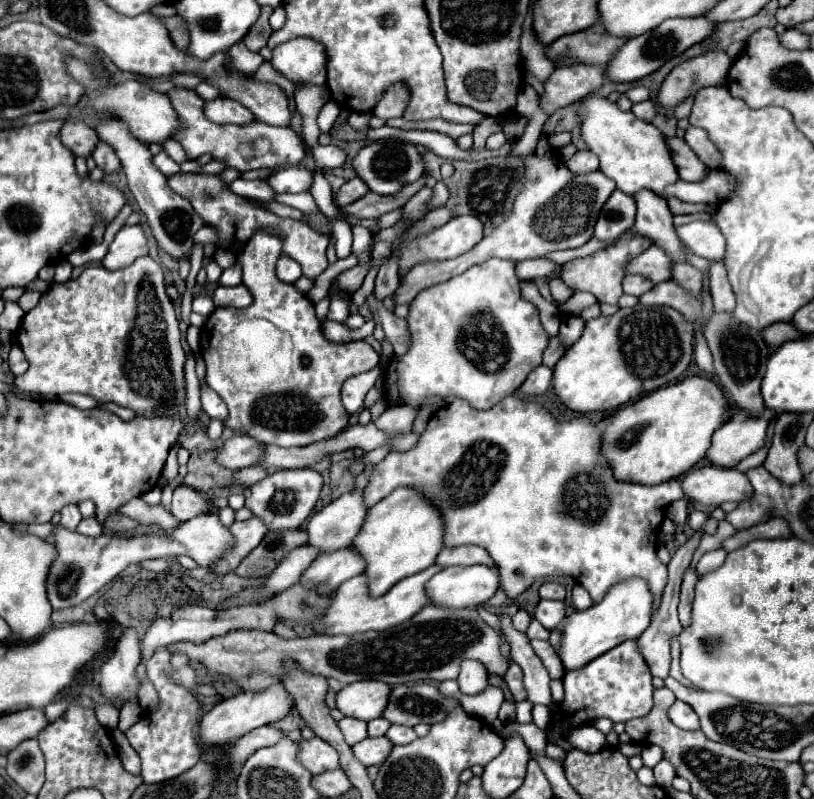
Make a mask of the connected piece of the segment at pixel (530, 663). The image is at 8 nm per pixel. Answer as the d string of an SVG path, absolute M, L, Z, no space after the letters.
M507 614L500 615L500 627L503 633L508 635L508 641L512 645L512 653L510 657L520 665L522 673L524 673L524 689L528 693L528 701L530 703L542 703L546 707L550 707L552 711L556 711L556 703L550 697L550 675L548 669L544 667L544 663L540 661L540 657L532 651L528 637L520 631L516 631L512 627L511 617Z

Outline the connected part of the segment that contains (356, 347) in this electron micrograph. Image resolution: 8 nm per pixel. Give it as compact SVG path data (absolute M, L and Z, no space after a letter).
M256 233L244 247L244 251L238 255L238 261L240 261L240 267L244 271L244 279L242 283L252 291L254 295L254 303L252 305L237 309L233 307L218 307L214 313L208 317L208 321L204 323L202 327L202 341L200 341L200 349L202 349L202 357L206 361L206 385L210 389L214 389L222 401L226 403L230 415L228 415L228 421L226 421L226 427L232 427L232 429L242 429L242 433L258 439L258 441L266 441L266 445L278 445L278 447L306 447L306 445L312 445L312 443L318 443L318 441L324 441L324 439L332 439L336 437L346 425L348 425L348 411L344 409L342 401L340 401L340 387L342 383L352 377L352 375L358 375L358 373L366 373L366 371L372 371L378 367L380 363L380 355L366 343L366 341L352 341L352 343L330 343L324 339L324 335L320 333L320 321L316 319L314 315L314 305L312 301L298 293L294 289L294 285L288 285L284 281L280 281L276 277L276 261L280 257L280 241L274 237L274 235L268 235L268 233Z

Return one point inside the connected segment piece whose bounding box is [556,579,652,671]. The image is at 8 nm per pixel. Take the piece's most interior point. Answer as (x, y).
(624, 613)

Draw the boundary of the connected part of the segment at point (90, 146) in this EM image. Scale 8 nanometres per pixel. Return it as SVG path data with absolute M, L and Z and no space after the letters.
M64 123L60 129L60 139L68 149L72 149L74 155L84 159L90 157L100 143L96 131L84 123Z

